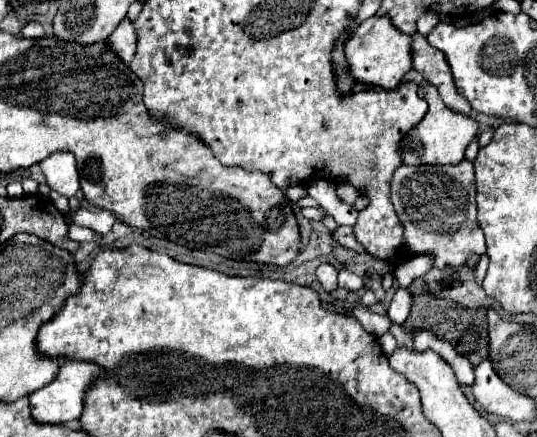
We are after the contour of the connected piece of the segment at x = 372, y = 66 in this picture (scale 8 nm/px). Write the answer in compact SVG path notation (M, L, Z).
M388 17L366 19L346 41L346 49L344 49L354 81L366 83L372 87L382 87L382 89L396 89L402 77L412 69L410 41L412 39L408 35L400 33L398 29L392 29L392 23L388 21Z

